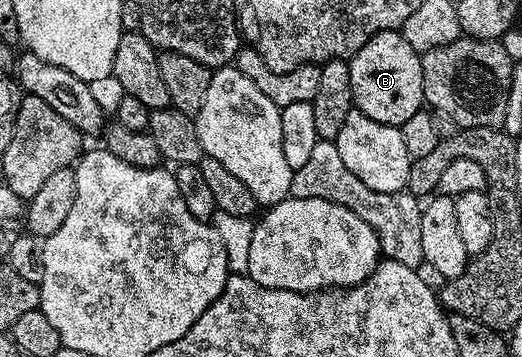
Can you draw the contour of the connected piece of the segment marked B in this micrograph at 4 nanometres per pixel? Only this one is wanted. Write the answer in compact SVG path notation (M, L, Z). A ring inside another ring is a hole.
M381 30L373 34L349 59L350 83L354 106L364 116L376 120L380 124L388 124L401 128L416 112L423 109L424 72L422 71L422 55L404 40L398 30Z

